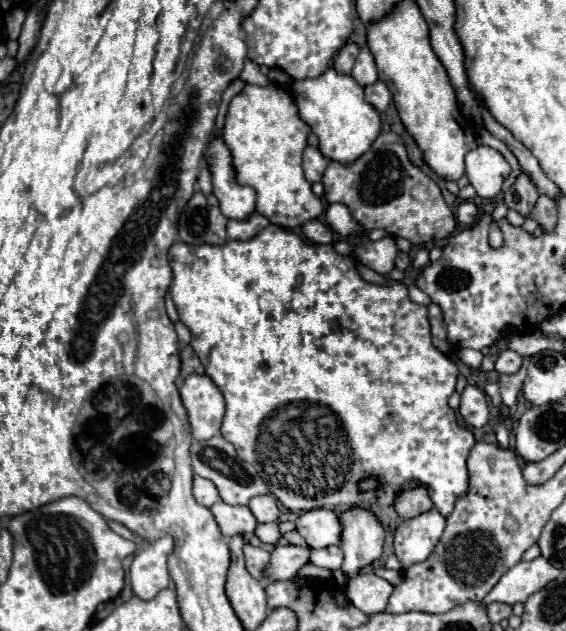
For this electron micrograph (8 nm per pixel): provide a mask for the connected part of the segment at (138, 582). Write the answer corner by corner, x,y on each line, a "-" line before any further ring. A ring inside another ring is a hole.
163,536
135,554
131,564
131,588
143,598
151,600
159,590
171,586
167,570
167,556
173,552
173,538

